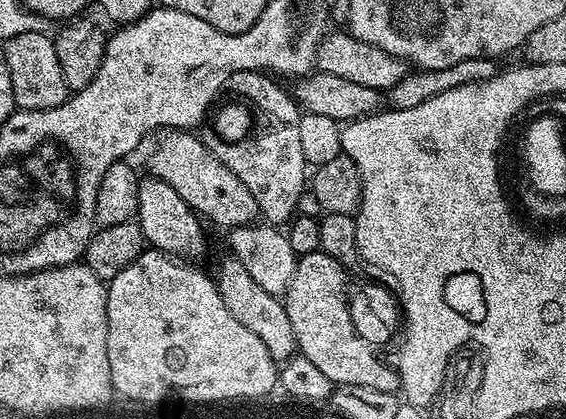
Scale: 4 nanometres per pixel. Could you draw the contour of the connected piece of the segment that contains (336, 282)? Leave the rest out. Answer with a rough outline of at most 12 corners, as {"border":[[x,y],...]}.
{"border":[[296,259],[282,301],[299,353],[336,386],[396,394],[352,330],[350,274]]}

